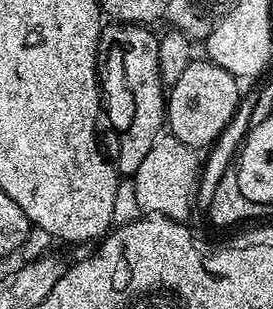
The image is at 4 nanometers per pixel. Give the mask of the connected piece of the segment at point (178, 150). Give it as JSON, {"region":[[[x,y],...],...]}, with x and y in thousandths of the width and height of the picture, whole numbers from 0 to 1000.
{"region":[[[601,437],[546,485],[542,508],[516,524],[484,573],[495,647],[527,689],[681,715],[722,647],[733,566],[736,511],[725,489],[634,437]]]}

